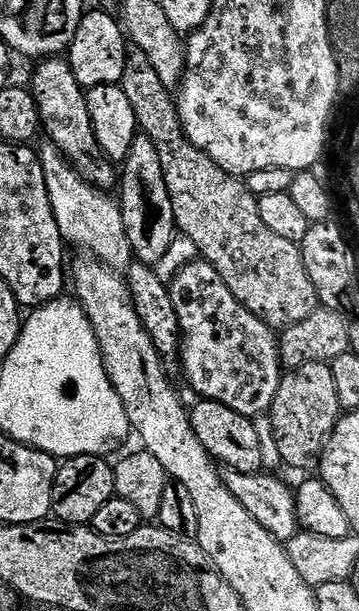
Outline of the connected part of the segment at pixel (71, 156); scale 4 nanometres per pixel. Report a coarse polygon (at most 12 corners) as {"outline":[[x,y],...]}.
{"outline":[[67,61],[32,78],[43,129],[73,163],[101,153]]}

